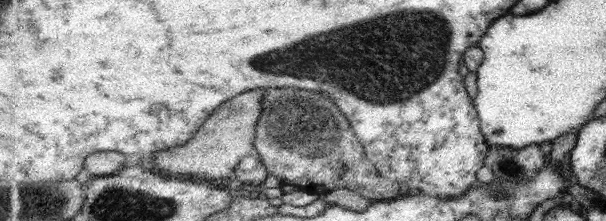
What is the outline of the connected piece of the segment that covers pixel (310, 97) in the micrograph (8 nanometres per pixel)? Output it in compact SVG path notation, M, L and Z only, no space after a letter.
M297 87L267 88L264 93L264 111L257 125L255 145L263 163L269 169L270 175L274 175L282 184L294 185L299 189L315 191L321 195L346 188L357 191L372 201L376 201L376 197L378 197L378 202L398 199L399 182L376 179L376 175L372 179L372 165L368 163L366 147L356 139L350 121L342 115L336 102L328 100L328 103L324 103L322 99L326 98L320 97L321 92L302 91Z

